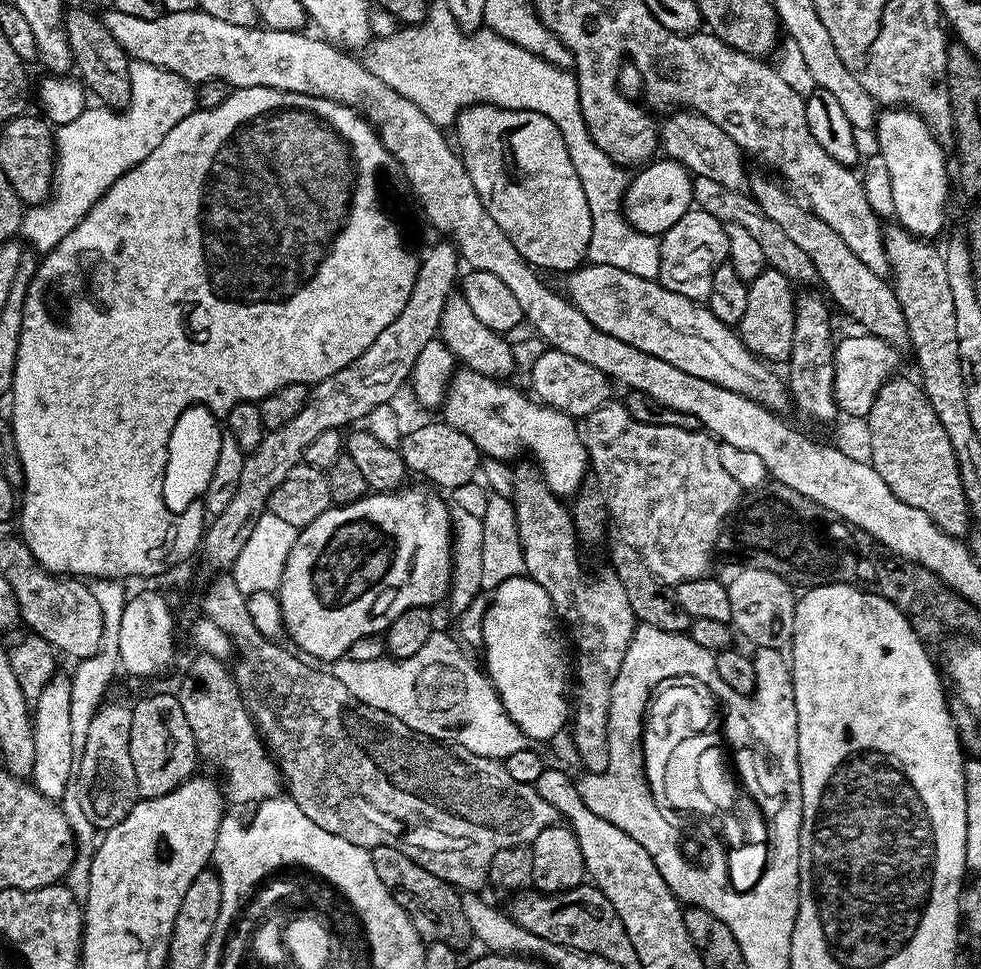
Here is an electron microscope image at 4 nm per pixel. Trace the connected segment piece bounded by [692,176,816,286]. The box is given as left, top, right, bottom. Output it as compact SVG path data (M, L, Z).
M697 176L692 182L692 199L695 207L701 208L706 214L714 214L714 218L718 218L721 224L737 224L744 227L758 241L758 247L761 248L762 254L766 254L767 267L778 270L784 277L797 285L804 284L800 286L811 285L808 283L813 283L816 280L814 262L810 262L810 254L806 254L806 250L801 250L780 229L778 222L766 218L766 214L762 214L762 210L756 205L751 195L726 190L726 186L721 186L721 184L713 182L710 178Z

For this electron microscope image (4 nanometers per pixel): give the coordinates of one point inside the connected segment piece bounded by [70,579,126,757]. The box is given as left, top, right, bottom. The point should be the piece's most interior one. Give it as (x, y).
(90, 681)

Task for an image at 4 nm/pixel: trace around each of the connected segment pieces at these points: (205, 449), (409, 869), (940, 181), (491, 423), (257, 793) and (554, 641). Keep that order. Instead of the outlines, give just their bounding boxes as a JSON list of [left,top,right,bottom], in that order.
[[163,405,224,513],[371,843,473,950],[874,106,948,238],[442,367,589,498],[178,654,281,806],[480,574,570,741]]

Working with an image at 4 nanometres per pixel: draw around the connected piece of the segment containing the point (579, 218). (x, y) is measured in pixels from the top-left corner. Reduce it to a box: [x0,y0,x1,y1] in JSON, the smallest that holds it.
[454,104,592,274]

